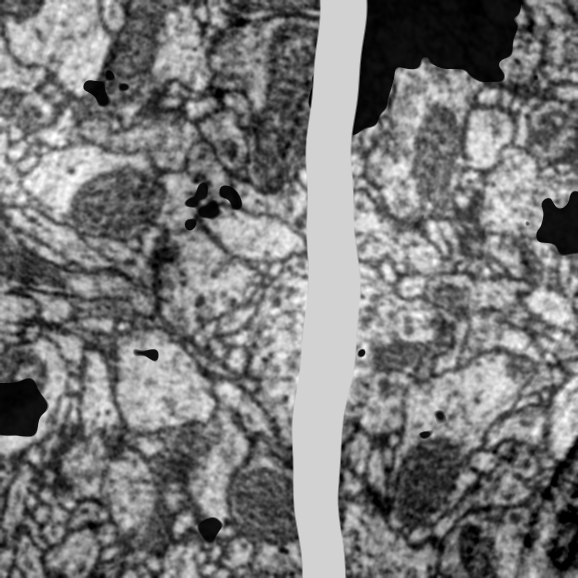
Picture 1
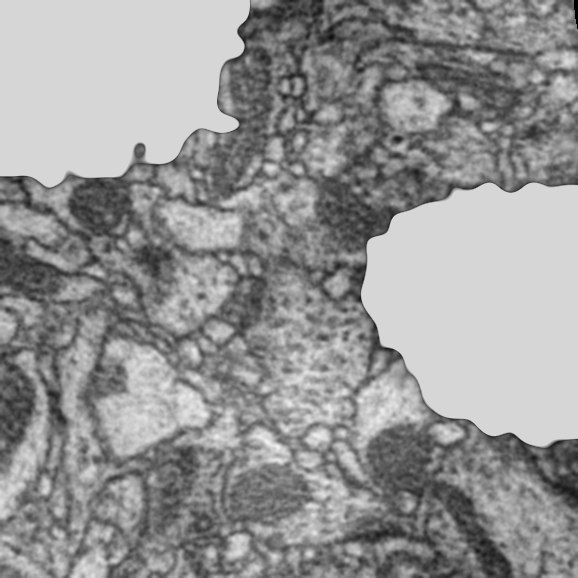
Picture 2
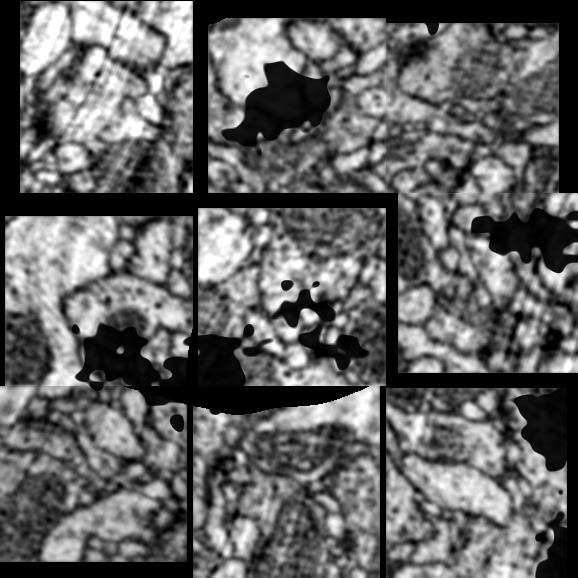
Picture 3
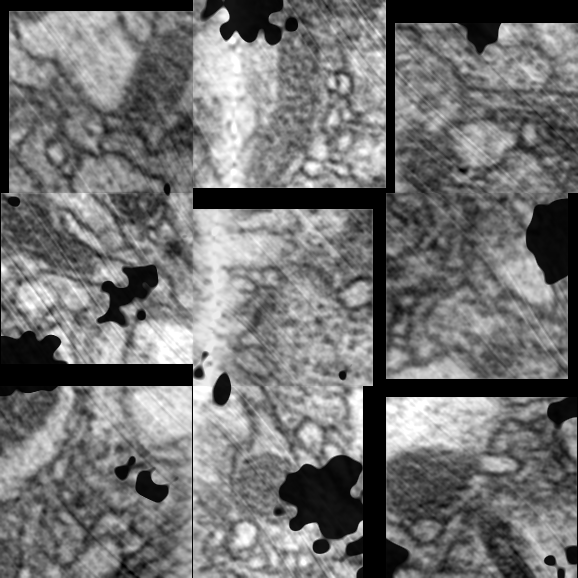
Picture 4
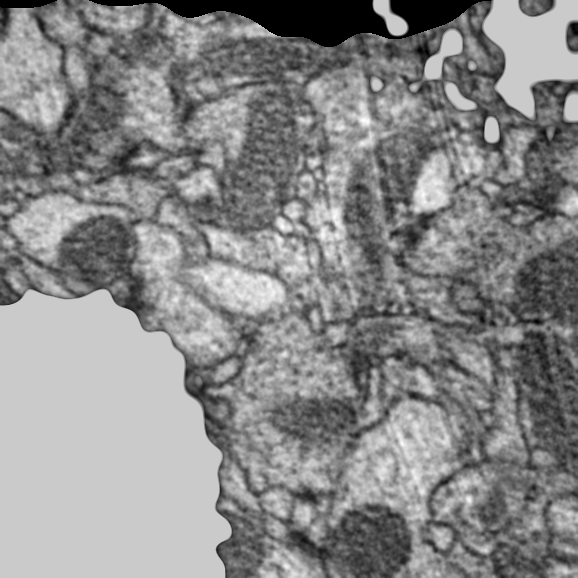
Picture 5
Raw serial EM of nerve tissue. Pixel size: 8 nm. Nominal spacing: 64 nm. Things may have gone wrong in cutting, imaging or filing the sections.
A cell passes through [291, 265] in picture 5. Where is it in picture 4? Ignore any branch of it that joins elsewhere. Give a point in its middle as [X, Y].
[332, 240]

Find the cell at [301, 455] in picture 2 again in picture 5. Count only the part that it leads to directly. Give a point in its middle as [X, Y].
[277, 529]

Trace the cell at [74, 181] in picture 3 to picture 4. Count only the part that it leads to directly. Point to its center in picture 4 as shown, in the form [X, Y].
[134, 543]

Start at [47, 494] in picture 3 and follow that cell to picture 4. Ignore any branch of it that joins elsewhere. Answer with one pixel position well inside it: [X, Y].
[381, 59]

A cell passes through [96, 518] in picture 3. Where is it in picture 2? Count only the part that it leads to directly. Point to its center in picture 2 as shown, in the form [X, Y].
[414, 106]

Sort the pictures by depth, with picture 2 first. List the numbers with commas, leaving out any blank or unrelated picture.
2, 4, 1, 5, 3

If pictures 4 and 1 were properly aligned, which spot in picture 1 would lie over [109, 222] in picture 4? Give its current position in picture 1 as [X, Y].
[74, 239]

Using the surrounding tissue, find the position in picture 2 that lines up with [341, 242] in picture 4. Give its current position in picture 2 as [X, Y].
[315, 224]

